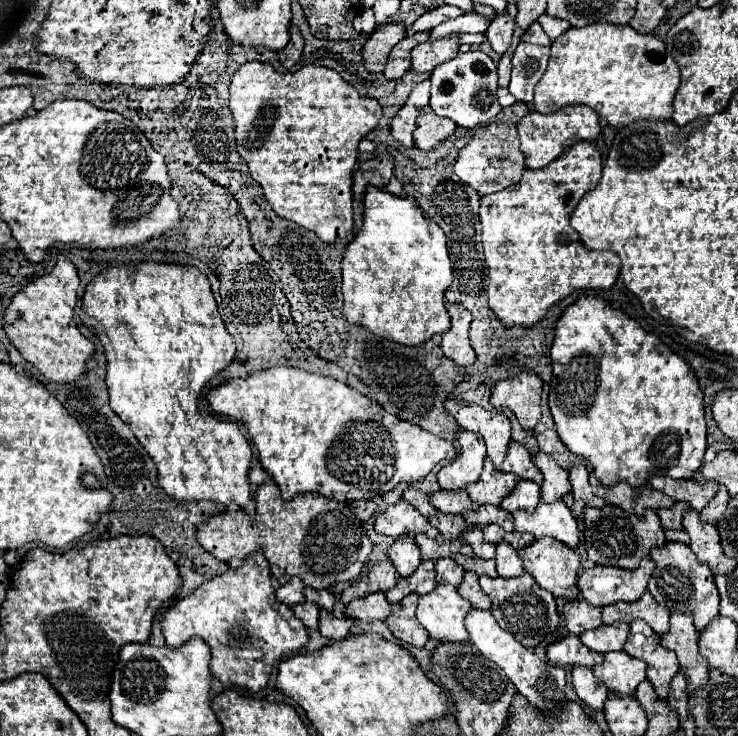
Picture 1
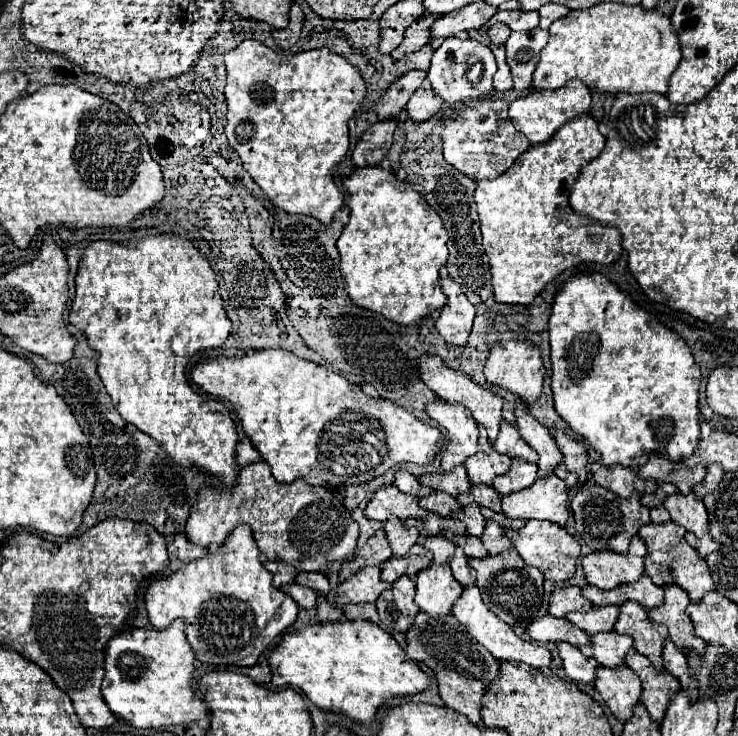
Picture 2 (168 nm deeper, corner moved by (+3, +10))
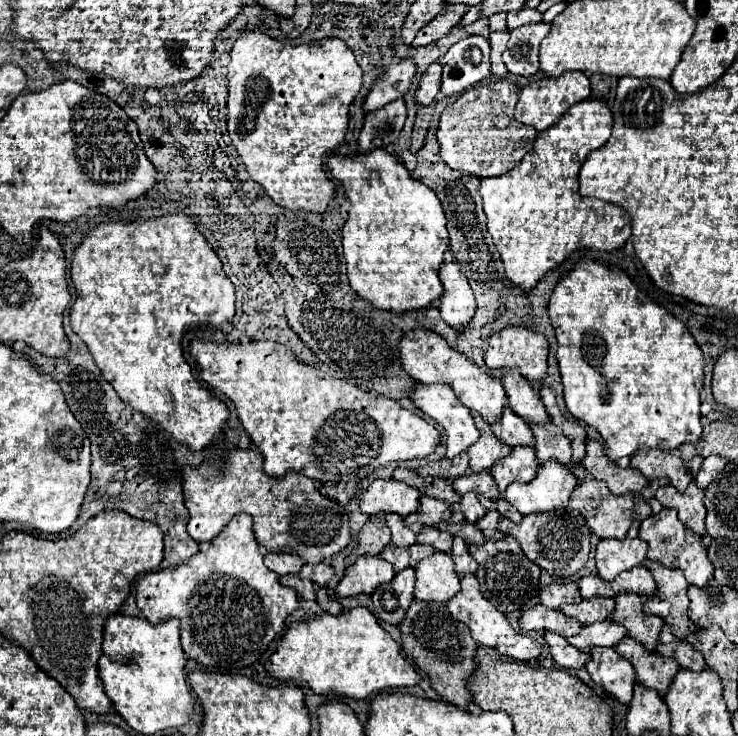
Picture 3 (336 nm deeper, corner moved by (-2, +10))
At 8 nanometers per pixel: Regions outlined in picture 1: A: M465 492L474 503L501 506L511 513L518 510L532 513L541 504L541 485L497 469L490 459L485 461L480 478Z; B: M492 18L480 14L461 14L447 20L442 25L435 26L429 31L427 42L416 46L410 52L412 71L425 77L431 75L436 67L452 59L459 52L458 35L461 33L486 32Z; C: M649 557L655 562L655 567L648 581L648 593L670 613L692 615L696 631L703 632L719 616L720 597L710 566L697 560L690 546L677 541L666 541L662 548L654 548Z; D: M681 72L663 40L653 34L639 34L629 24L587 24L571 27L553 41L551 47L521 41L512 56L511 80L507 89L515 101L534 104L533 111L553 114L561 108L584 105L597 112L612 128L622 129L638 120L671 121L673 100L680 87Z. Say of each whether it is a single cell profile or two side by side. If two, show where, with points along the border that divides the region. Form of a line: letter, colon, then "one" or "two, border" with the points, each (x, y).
A: two, border (517, 479), (513, 490), (500, 505)
B: two, border (457, 35), (451, 33), (444, 37), (428, 40)
C: one
D: two, border (551, 47), (545, 70), (533, 89), (532, 101)

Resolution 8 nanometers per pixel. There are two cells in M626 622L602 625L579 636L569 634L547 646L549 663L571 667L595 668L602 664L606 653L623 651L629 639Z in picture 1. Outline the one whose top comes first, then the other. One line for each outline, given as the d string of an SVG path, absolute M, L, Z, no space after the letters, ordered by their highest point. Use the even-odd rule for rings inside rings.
M626 622L602 625L579 635L584 646L591 652L606 653L623 651L629 639L630 625Z
M569 634L563 639L557 639L546 648L549 663L571 667L595 668L602 664L604 655L591 650L582 644L579 636Z

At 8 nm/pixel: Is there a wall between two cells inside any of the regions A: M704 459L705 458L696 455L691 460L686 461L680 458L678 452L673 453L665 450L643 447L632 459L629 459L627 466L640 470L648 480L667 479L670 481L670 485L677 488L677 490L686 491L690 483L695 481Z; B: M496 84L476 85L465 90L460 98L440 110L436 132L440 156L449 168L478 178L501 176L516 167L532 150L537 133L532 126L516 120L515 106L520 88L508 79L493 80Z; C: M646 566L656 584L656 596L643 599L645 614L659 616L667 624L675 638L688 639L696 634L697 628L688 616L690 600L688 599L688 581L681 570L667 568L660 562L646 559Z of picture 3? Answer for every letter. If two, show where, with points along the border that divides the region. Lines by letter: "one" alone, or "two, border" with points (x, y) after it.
A: one
B: one
C: one

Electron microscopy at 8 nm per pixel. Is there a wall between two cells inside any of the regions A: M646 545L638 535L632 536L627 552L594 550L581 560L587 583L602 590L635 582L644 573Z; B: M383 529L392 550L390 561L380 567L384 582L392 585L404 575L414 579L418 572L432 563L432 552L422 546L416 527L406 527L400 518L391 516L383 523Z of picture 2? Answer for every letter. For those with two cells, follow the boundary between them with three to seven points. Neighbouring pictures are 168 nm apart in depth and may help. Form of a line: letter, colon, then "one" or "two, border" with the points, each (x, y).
A: one
B: two, border (420, 542), (415, 543), (403, 555), (391, 555)

